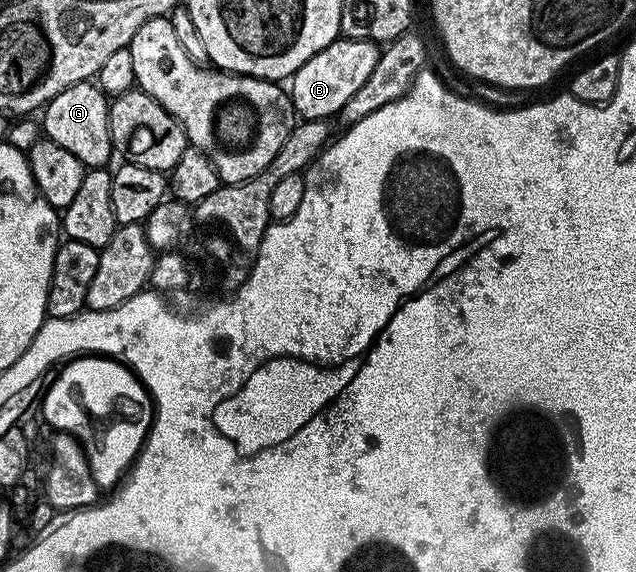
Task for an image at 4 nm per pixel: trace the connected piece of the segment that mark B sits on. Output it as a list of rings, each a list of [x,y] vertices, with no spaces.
[[[340,37],[331,41],[322,51],[315,53],[309,61],[302,63],[302,67],[298,67],[298,71],[290,78],[290,84],[292,84],[292,89],[290,85],[290,96],[297,114],[305,121],[335,118],[340,108],[366,83],[370,73],[378,64],[381,52],[381,46],[375,41],[363,41],[349,37]]]

